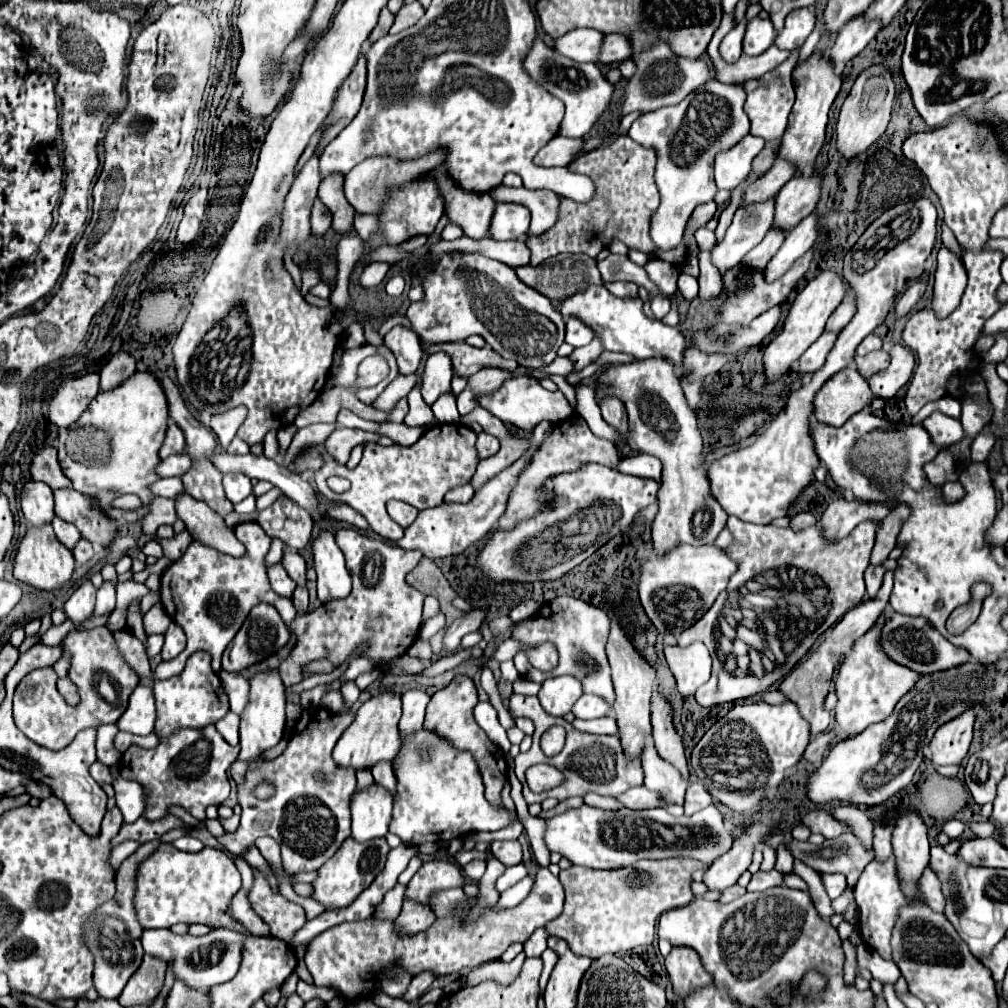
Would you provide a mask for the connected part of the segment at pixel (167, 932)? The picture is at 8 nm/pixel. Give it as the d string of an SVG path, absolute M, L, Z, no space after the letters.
M145 929L141 943L145 953L157 959L165 959L167 967L173 969L177 981L183 981L191 989L209 989L235 977L241 963L243 935L231 929L211 929L211 933L205 937L175 935L171 929Z

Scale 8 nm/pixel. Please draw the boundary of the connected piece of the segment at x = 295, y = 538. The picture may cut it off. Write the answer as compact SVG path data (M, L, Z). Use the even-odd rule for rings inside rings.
M281 495L269 509L259 511L257 523L269 537L281 539L293 549L303 549L311 541L313 515L307 509L295 505L289 497ZM291 507L291 515L289 515Z

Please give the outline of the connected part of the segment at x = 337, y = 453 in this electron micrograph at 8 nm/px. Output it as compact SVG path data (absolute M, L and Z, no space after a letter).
M337 427L325 441L325 451L339 463L345 465L349 461L351 449L363 441L377 441L381 435L377 433L367 433L359 429L347 429L347 427Z

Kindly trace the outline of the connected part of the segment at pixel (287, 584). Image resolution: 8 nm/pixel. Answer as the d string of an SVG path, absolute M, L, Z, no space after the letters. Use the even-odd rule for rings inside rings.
M277 563L269 569L269 581L271 581L273 591L283 597L291 597L295 591L295 581L287 575L287 571L283 569L281 563Z

